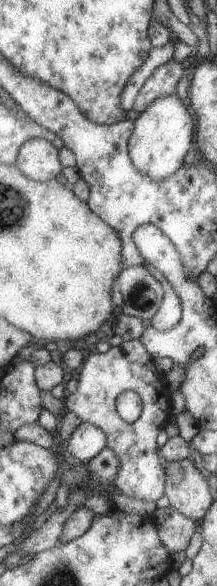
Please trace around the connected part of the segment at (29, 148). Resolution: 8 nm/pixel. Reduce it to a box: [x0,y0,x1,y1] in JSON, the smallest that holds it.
[16,139,62,181]

